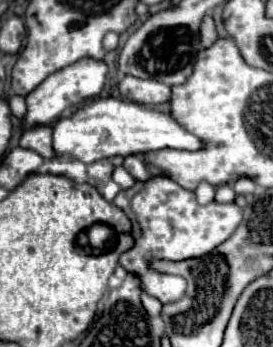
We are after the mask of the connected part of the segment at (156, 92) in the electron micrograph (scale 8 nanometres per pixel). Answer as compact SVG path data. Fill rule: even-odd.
M124 75L118 83L122 97L142 103L142 105L158 105L166 103L170 99L170 87L162 85L160 81L150 81L150 79L138 79Z

